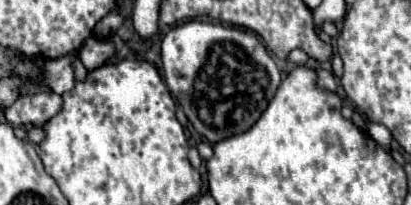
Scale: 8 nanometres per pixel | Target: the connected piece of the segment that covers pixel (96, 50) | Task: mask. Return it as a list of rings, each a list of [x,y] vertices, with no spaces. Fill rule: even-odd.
[[[89,37],[87,43],[83,43],[83,47],[79,49],[79,59],[87,67],[87,71],[93,71],[99,65],[103,65],[105,61],[109,61],[113,51],[115,49],[113,49],[111,41],[99,41],[95,37]]]

